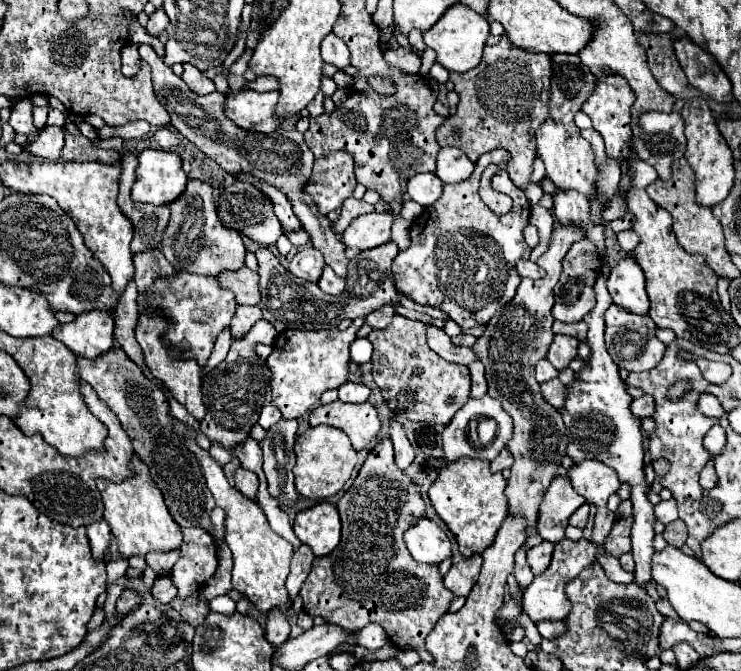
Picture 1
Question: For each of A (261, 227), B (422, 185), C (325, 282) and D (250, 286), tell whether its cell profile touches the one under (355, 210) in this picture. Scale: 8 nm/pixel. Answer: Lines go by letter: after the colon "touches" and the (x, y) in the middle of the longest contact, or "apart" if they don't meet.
A: apart
B: apart
C: apart
D: apart

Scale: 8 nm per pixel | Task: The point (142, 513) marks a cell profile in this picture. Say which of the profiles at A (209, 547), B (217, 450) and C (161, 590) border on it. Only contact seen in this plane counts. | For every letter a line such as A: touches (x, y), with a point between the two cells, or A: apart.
A: touches (181, 539)
B: apart
C: apart

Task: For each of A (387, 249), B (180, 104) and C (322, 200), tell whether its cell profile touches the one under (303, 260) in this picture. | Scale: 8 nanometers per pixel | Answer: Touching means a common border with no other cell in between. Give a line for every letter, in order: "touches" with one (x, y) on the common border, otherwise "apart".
A: touches (297, 277)
B: touches (321, 254)
C: apart

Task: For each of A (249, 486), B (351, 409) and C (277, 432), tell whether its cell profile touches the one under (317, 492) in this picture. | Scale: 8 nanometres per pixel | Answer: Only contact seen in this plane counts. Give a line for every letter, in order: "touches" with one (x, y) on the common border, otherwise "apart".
A: apart
B: touches (340, 429)
C: touches (293, 467)

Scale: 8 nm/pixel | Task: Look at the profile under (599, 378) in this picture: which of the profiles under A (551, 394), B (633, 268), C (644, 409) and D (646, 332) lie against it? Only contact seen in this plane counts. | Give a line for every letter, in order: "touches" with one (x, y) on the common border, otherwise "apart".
A: touches (563, 399)
B: touches (607, 287)
C: touches (631, 411)
D: touches (604, 338)

